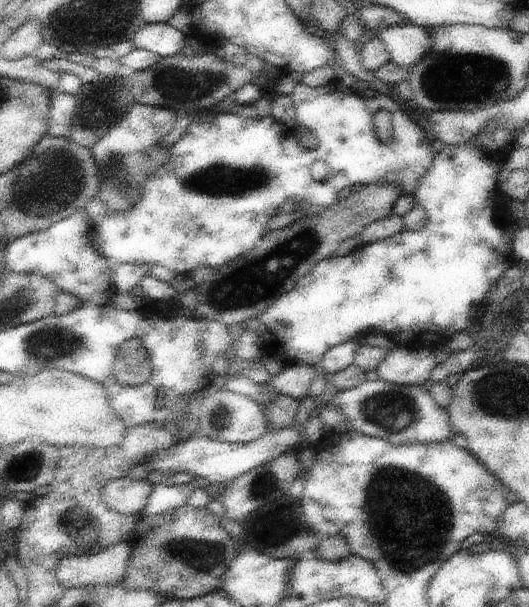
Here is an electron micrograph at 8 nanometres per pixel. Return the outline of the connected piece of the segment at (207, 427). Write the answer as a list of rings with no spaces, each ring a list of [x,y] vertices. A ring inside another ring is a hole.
[[[214,387],[208,388],[204,390],[204,394],[203,406],[199,413],[200,434],[230,443],[246,443],[253,442],[269,432],[270,426],[264,410],[252,398],[232,393],[228,388],[216,392]]]

